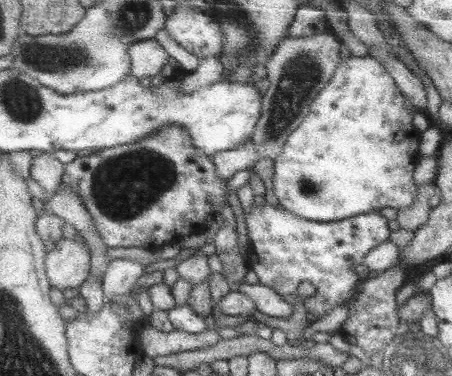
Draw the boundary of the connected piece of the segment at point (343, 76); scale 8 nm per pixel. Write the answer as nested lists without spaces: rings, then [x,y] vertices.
[[[371,53],[342,60],[334,78],[319,93],[302,125],[287,139],[286,148],[276,158],[272,189],[287,212],[315,222],[339,222],[369,212],[392,208],[399,212],[417,200],[415,168],[420,159],[422,132],[413,124],[406,96],[386,64]]]

